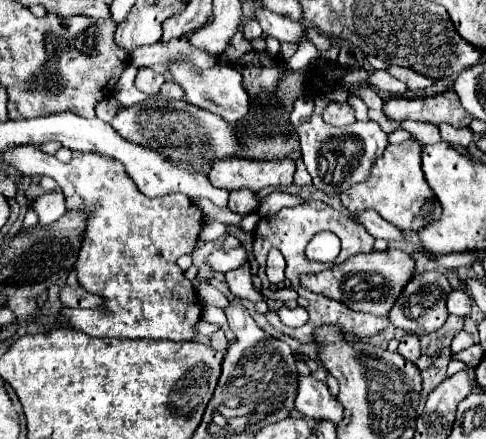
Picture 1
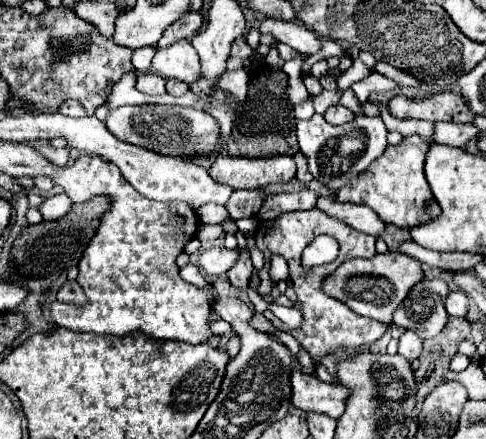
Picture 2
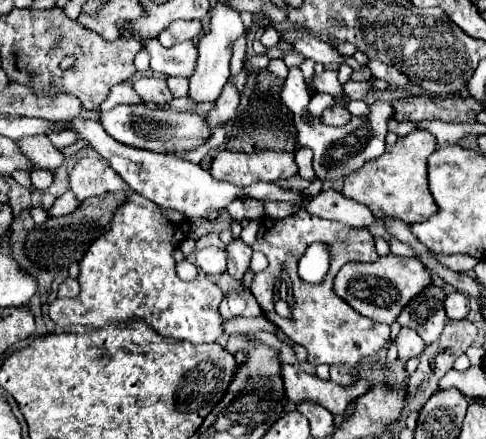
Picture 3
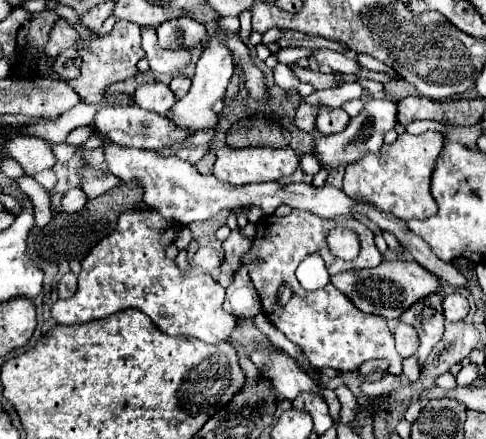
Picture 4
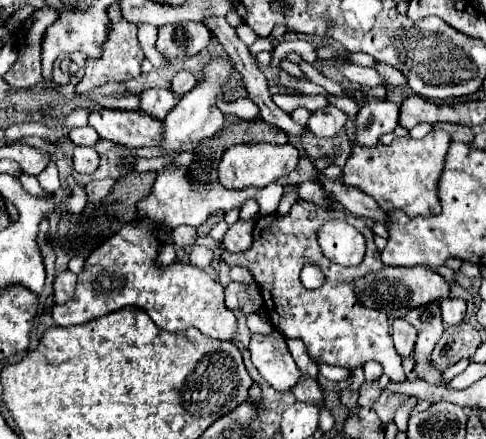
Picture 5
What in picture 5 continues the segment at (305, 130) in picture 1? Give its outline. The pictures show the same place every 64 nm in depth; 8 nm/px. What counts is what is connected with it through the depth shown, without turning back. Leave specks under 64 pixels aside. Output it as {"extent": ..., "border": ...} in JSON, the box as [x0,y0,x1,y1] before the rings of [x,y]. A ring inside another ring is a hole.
{"extent":[354,100,398,146],"border":[[[372,100],[366,102],[358,112],[358,136],[354,144],[376,146],[378,138],[392,132],[398,126],[398,104],[390,100]]]}

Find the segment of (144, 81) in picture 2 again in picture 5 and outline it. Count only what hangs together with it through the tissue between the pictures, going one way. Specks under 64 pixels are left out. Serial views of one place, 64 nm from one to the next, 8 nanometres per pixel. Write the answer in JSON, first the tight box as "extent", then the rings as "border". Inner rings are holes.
{"extent":[140,88,178,120],"border":[[[152,88],[152,90],[144,90],[140,94],[142,112],[146,112],[148,116],[152,116],[156,120],[164,120],[168,116],[168,112],[176,106],[176,102],[178,102],[178,98],[166,88]]]}

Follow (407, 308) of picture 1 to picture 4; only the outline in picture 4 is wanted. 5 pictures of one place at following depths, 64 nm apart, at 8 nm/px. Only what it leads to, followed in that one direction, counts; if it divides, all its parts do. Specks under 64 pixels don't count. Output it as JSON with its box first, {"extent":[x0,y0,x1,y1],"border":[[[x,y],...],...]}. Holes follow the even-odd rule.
{"extent":[400,296,444,358],"border":[[[428,296],[428,300],[420,300],[416,302],[412,308],[408,308],[408,312],[404,312],[404,316],[400,316],[400,320],[404,320],[406,324],[412,324],[420,336],[420,346],[424,348],[424,354],[428,358],[428,354],[432,352],[434,344],[442,338],[444,332],[444,316],[442,316],[442,296]]]}

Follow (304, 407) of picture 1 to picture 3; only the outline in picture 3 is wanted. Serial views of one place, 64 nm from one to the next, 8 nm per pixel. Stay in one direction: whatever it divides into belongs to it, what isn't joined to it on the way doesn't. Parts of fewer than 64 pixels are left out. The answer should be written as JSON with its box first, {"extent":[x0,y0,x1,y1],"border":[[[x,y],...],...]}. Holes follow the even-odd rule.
{"extent":[280,364,370,414],"border":[[[282,364],[280,374],[284,382],[284,394],[290,402],[314,400],[318,404],[324,404],[324,408],[328,408],[332,414],[342,414],[348,400],[358,398],[370,390],[370,384],[366,380],[358,380],[354,386],[344,388],[332,380],[320,380],[294,364]]]}

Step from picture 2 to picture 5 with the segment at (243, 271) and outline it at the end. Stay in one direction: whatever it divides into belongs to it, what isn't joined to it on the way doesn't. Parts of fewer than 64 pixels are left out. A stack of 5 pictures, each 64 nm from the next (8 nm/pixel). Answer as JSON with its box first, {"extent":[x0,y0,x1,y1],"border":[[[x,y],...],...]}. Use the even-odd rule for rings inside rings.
{"extent":[224,218,256,252],"border":[[[256,218],[250,220],[238,220],[236,224],[232,224],[228,228],[228,232],[224,234],[224,248],[230,252],[244,252],[252,246],[252,230],[254,230]]]}

